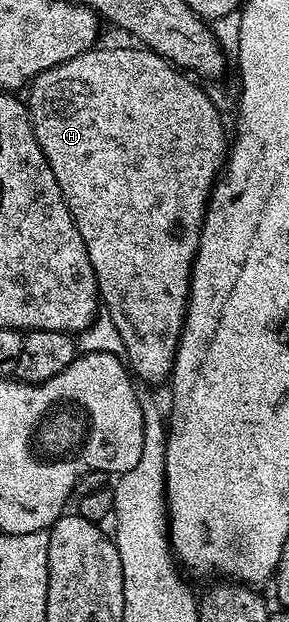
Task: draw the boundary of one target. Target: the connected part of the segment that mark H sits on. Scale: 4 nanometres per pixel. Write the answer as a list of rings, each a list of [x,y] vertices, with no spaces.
[[[132,45],[136,47],[104,47],[99,49],[93,49],[90,51],[83,51],[78,57],[74,57],[70,61],[66,61],[62,65],[54,65],[50,69],[46,69],[37,75],[32,80],[30,86],[26,91],[26,102],[28,105],[28,112],[30,113],[30,121],[32,122],[32,128],[34,129],[34,137],[38,137],[38,145],[42,145],[42,153],[46,157],[46,161],[50,165],[50,169],[54,169],[54,177],[58,181],[58,189],[62,189],[62,197],[66,201],[66,205],[70,209],[70,213],[74,217],[76,222],[76,228],[78,233],[82,233],[82,241],[86,245],[86,253],[90,257],[90,265],[94,269],[96,274],[96,288],[100,291],[100,301],[103,310],[106,315],[113,319],[113,323],[118,333],[121,334],[121,339],[124,342],[123,354],[126,356],[126,363],[129,368],[135,373],[135,376],[139,379],[145,379],[148,383],[160,383],[169,378],[172,373],[172,366],[176,360],[176,350],[180,344],[180,334],[184,328],[184,315],[188,311],[188,290],[192,284],[192,263],[196,259],[196,250],[198,249],[198,241],[200,240],[200,230],[204,224],[204,210],[208,208],[208,198],[212,195],[212,188],[215,187],[217,179],[220,178],[225,162],[228,158],[230,150],[230,135],[224,132],[224,123],[220,120],[220,111],[212,104],[212,99],[199,87],[196,82],[193,81],[183,70],[177,69],[168,60],[162,58],[161,55],[156,54],[151,49],[145,49],[140,45]]]

